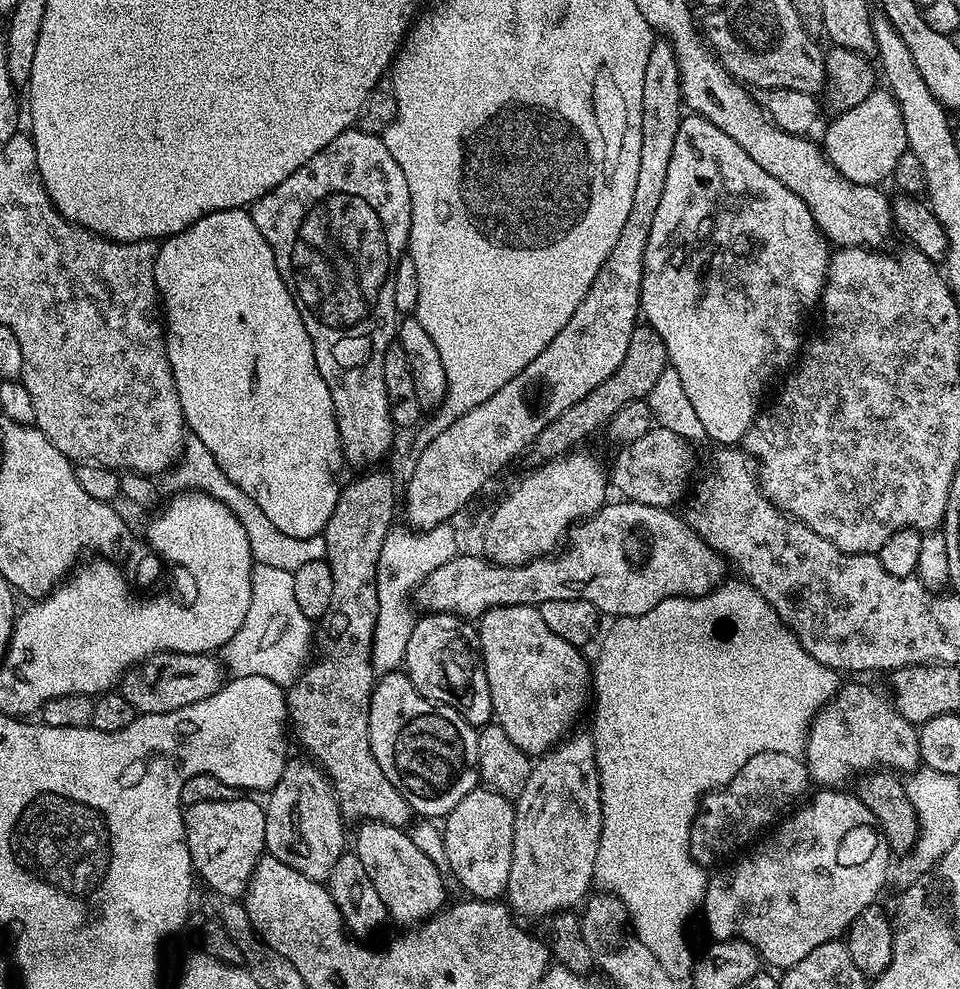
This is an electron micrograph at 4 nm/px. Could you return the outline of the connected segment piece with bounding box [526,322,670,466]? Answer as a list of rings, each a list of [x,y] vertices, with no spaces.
[[[647,322],[637,323],[634,334],[630,334],[630,346],[626,350],[626,358],[622,358],[622,366],[610,374],[582,402],[570,406],[554,422],[546,425],[540,433],[536,435],[534,443],[527,449],[526,457],[532,466],[539,466],[555,460],[575,449],[591,432],[596,432],[600,427],[611,425],[612,419],[622,410],[622,406],[630,406],[630,402],[635,400],[647,400],[651,390],[657,385],[658,378],[670,367],[668,362],[668,351],[666,342]]]

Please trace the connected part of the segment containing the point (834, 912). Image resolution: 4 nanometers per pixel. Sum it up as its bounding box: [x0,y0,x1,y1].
[702,790,894,970]

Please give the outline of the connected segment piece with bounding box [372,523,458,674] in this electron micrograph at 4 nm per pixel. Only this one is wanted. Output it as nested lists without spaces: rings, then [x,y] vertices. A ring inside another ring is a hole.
[[[451,523],[439,524],[427,530],[407,530],[403,532],[400,526],[393,527],[386,534],[386,542],[382,542],[382,550],[376,567],[376,593],[378,594],[378,614],[376,615],[376,633],[372,639],[372,667],[377,673],[383,674],[399,669],[404,663],[406,654],[406,642],[410,642],[412,625],[414,623],[413,609],[404,608],[404,599],[411,597],[419,588],[420,583],[430,575],[438,566],[450,562],[458,555],[456,548],[456,532]]]

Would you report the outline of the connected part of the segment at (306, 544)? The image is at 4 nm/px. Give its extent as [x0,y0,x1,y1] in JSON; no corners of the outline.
[179,435,325,570]

